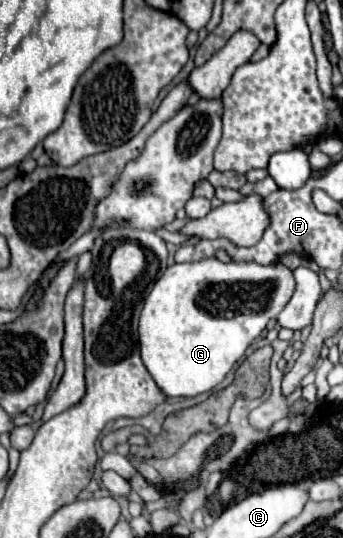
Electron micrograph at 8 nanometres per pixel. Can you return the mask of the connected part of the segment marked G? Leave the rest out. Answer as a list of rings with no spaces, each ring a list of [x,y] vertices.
[[[210,258],[202,262],[174,264],[154,284],[140,314],[138,342],[142,362],[166,396],[186,398],[204,394],[224,380],[224,376],[232,370],[232,366],[246,352],[252,340],[262,334],[268,320],[280,314],[292,292],[294,276],[292,270],[286,268],[282,262],[270,266],[262,266],[256,262],[224,264],[216,258]]]

